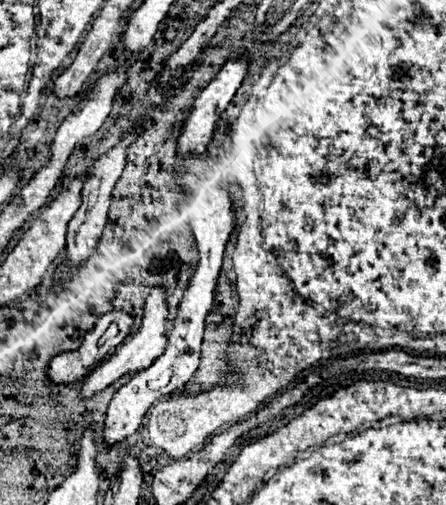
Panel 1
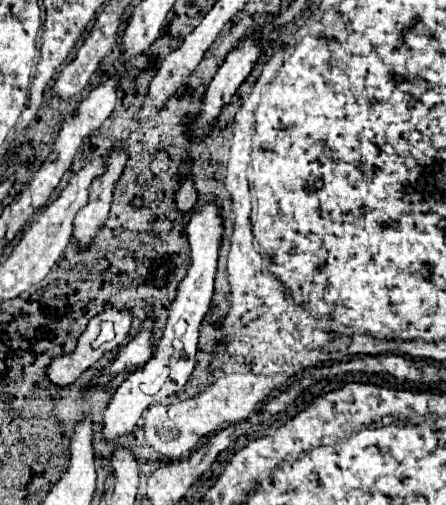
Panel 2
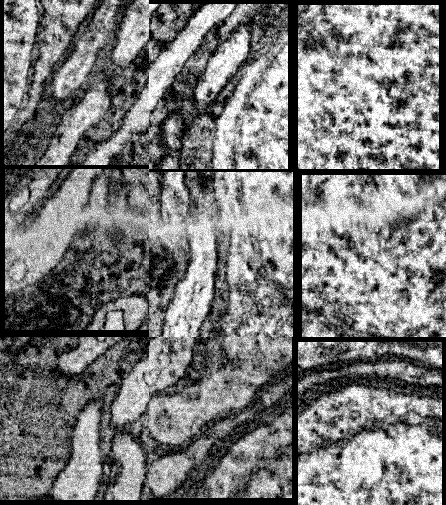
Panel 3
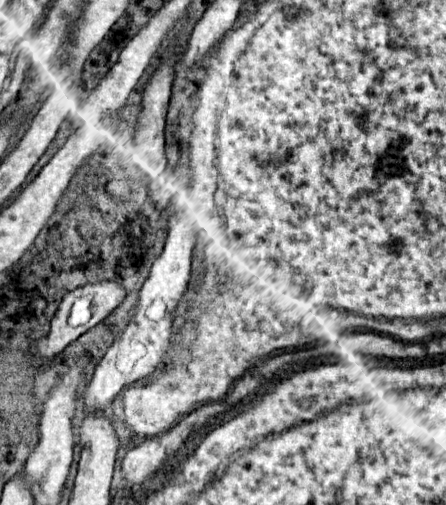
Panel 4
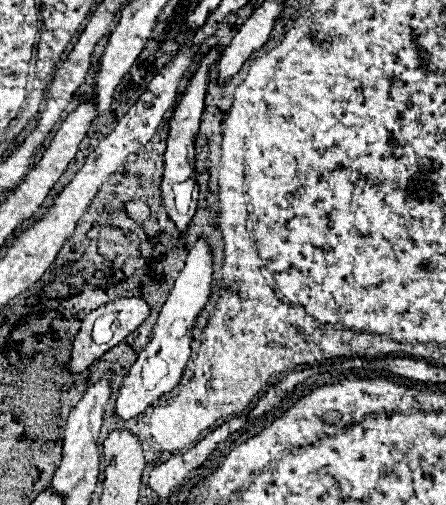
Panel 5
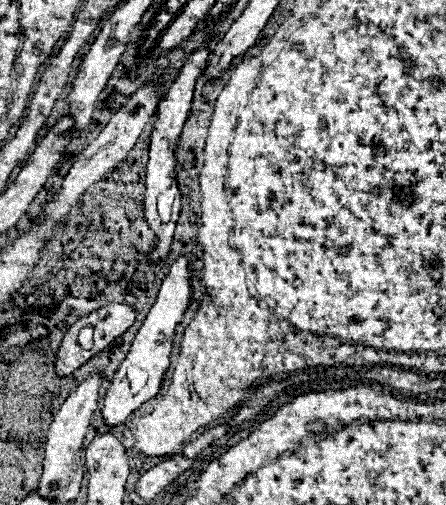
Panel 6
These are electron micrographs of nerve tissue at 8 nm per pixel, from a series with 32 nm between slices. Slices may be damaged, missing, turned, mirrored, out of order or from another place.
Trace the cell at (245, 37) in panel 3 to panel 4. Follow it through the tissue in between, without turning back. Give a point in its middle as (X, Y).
(222, 15)

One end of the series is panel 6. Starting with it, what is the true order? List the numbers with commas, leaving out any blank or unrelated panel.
6, 5, 4, 3, 2, 1

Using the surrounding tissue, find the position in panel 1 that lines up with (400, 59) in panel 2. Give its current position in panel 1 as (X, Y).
(405, 54)

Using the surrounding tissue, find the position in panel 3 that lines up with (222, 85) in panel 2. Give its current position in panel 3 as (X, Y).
(207, 90)

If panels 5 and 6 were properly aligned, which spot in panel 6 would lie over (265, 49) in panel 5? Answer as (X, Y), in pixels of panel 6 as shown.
(249, 58)

